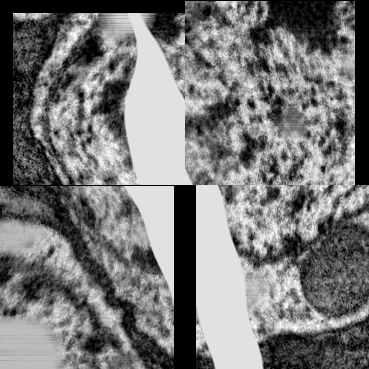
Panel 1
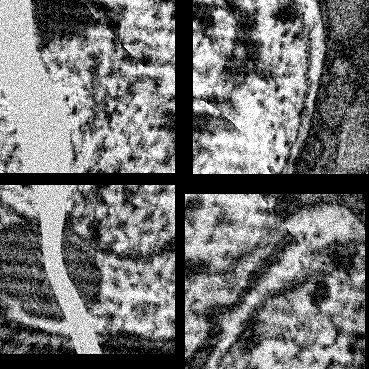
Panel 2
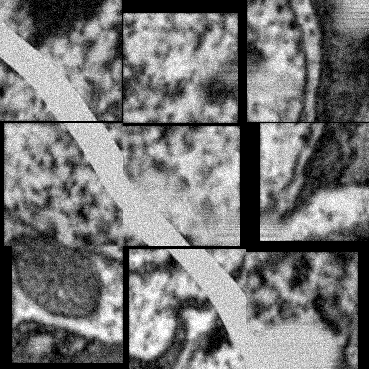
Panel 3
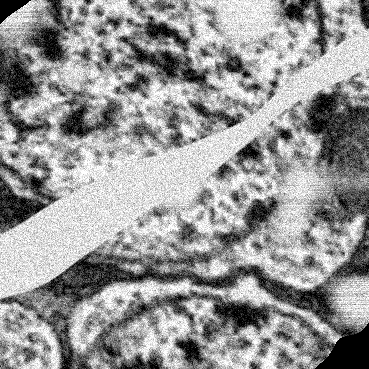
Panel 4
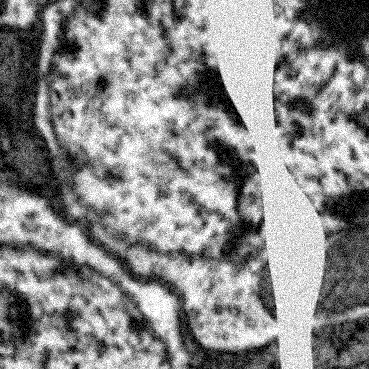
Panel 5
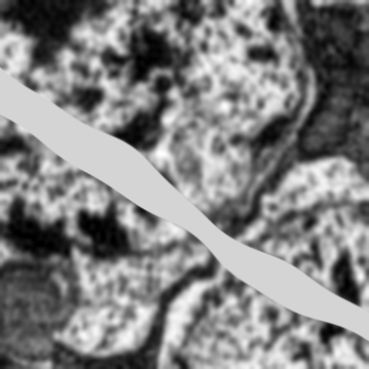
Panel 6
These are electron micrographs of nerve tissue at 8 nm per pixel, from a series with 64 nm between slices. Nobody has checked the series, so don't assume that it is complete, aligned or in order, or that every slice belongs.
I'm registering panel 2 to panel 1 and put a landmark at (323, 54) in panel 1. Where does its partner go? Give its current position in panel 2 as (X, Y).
(50, 48)

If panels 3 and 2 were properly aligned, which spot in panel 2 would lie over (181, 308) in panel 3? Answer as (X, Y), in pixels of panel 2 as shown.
(204, 310)

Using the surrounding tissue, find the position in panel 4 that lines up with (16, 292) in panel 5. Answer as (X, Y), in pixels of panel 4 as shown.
(142, 362)

